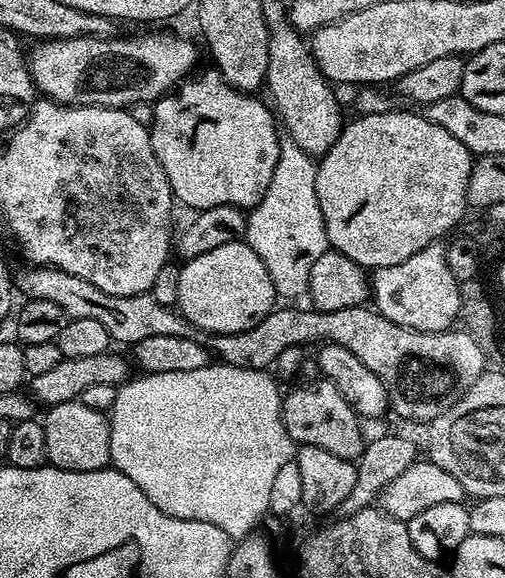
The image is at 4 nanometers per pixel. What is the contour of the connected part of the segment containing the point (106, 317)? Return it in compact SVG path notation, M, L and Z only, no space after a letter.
M26 266L22 273L17 273L16 288L21 295L23 292L23 297L31 300L56 302L56 306L60 306L69 319L92 318L100 322L115 345L133 346L140 342L140 338L152 338L152 334L183 336L205 344L221 363L241 368L269 369L276 362L276 354L288 350L288 346L300 348L319 342L344 346L344 350L360 358L360 362L364 362L364 366L368 366L368 370L372 370L372 374L384 382L392 412L406 420L429 422L444 414L444 410L451 408L488 368L486 355L469 332L421 332L415 328L405 328L384 318L370 306L348 306L331 312L317 312L306 306L278 306L263 320L256 322L252 330L207 335L189 324L186 317L173 307L156 302L153 294L104 294L104 290L96 290L92 282L84 282L84 278L76 278L76 274L68 274L59 268Z

